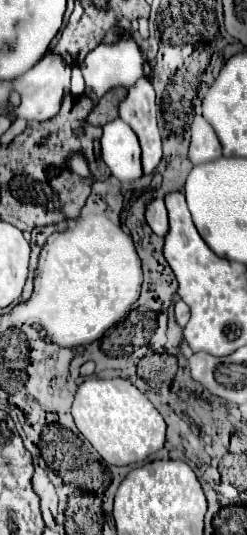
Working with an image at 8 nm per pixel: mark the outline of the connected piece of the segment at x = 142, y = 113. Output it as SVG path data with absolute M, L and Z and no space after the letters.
M140 79L120 103L120 119L124 119L140 139L144 173L152 173L162 161L160 131L156 125L156 103L150 81Z

